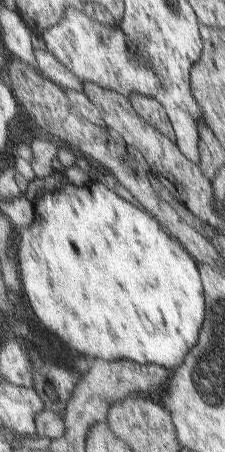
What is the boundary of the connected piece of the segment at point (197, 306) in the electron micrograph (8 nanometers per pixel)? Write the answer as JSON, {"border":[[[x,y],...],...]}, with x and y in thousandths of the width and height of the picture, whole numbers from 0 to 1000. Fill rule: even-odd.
{"border":[[[409,398],[382,409],[289,405],[276,414],[244,418],[244,425],[209,423],[173,434],[151,447],[160,465],[156,491],[89,513],[89,538],[80,546],[80,577],[93,580],[84,611],[102,615],[102,637],[129,650],[129,668],[147,668],[156,699],[173,704],[182,721],[293,761],[307,772],[333,774],[360,790],[404,794],[458,794],[502,801],[538,794],[733,812],[778,819],[818,805],[836,783],[889,757],[893,732],[907,726],[902,712],[916,706],[920,677],[911,642],[902,642],[907,617],[898,615],[876,575],[738,504],[662,469],[609,460],[591,447],[569,447],[511,429],[493,416],[453,405]]]}

